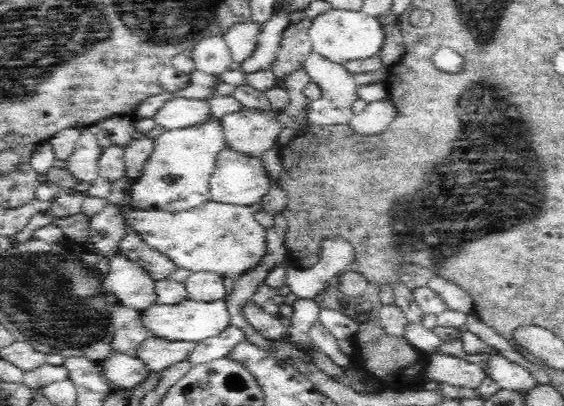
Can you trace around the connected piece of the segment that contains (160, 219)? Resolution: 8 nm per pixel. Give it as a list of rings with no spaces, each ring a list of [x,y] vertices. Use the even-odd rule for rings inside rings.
[[[212,200],[196,209],[178,213],[158,209],[140,211],[131,207],[126,207],[123,213],[125,225],[139,231],[150,246],[170,256],[182,269],[215,271],[233,279],[254,265],[265,252],[267,229],[256,221],[250,206]]]

